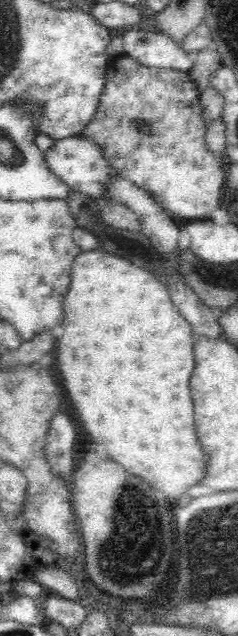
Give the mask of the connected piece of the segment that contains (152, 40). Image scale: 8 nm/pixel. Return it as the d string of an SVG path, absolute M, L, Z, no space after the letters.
M131 29L123 35L124 53L142 65L172 68L188 72L192 69L194 53L186 52L166 33L156 30Z

